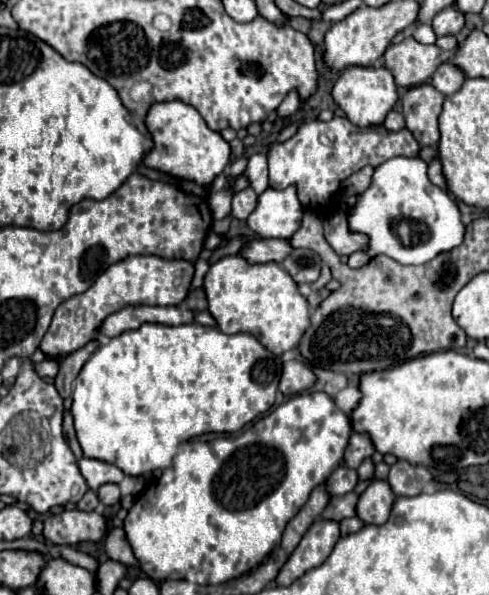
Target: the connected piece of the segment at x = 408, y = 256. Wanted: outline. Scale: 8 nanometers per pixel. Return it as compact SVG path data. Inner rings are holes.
M407 157L389 159L375 169L371 187L359 197L353 213L349 215L349 229L369 235L369 249L365 251L369 257L387 255L403 265L423 265L439 253L455 249L465 237L465 225L457 203L429 181L427 163L423 159ZM403 219L417 229L419 239L413 245L403 245L395 231L393 223Z

